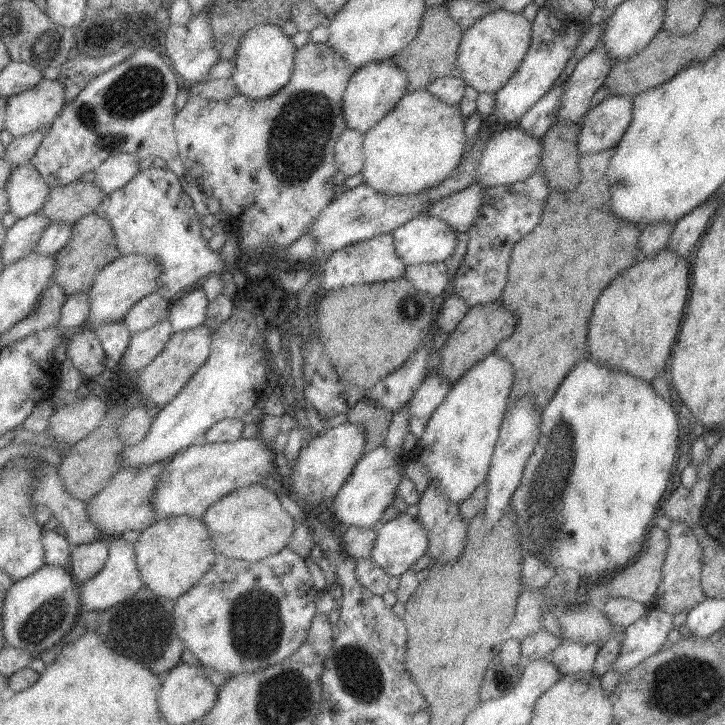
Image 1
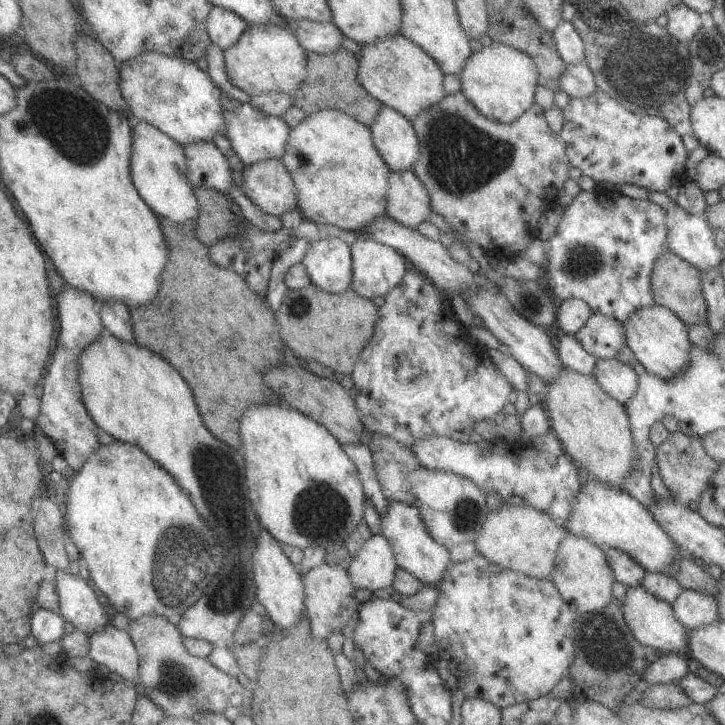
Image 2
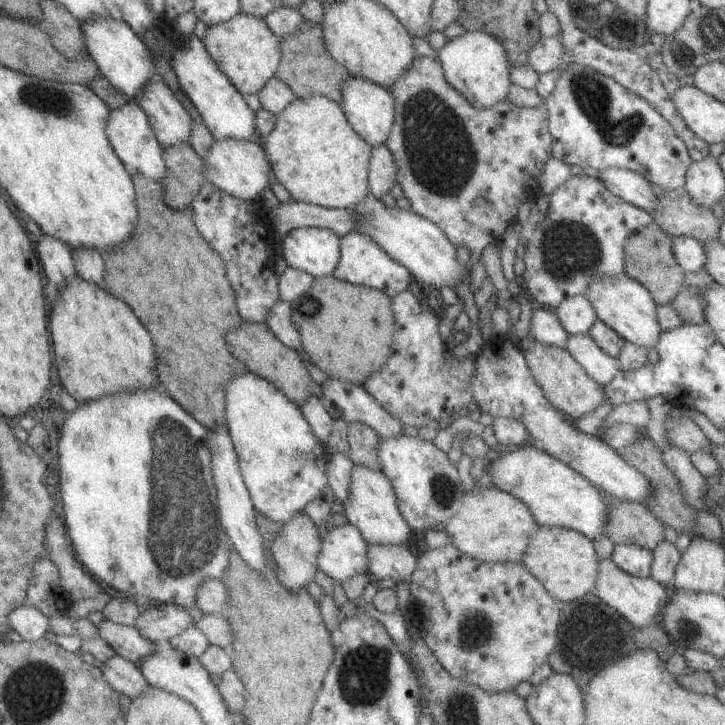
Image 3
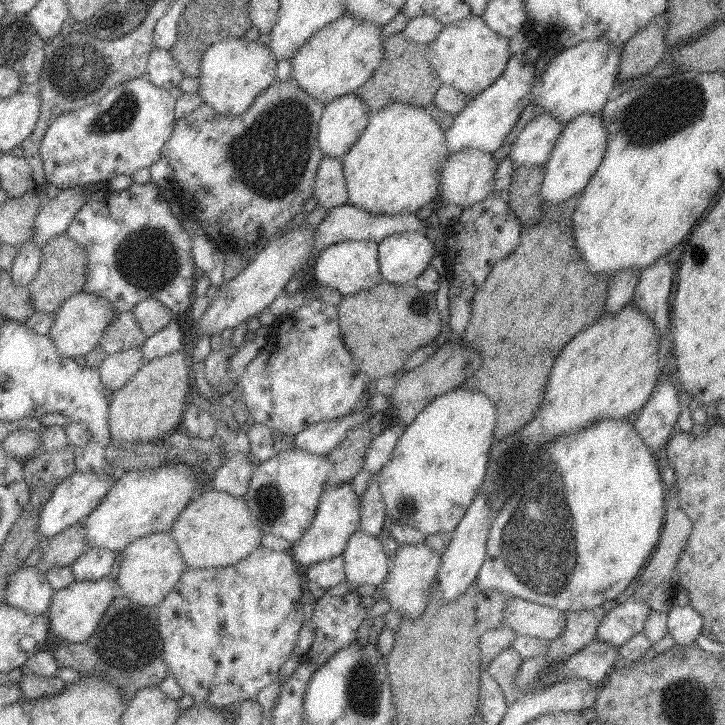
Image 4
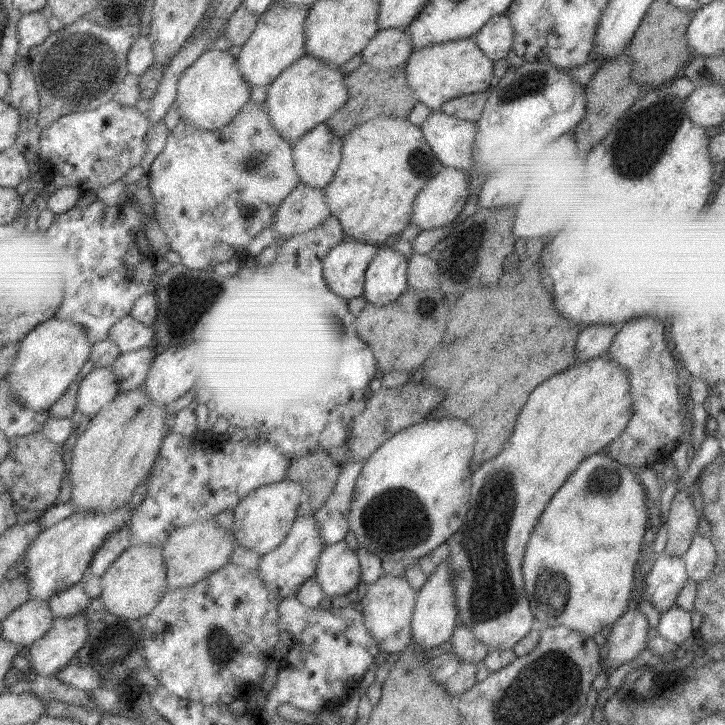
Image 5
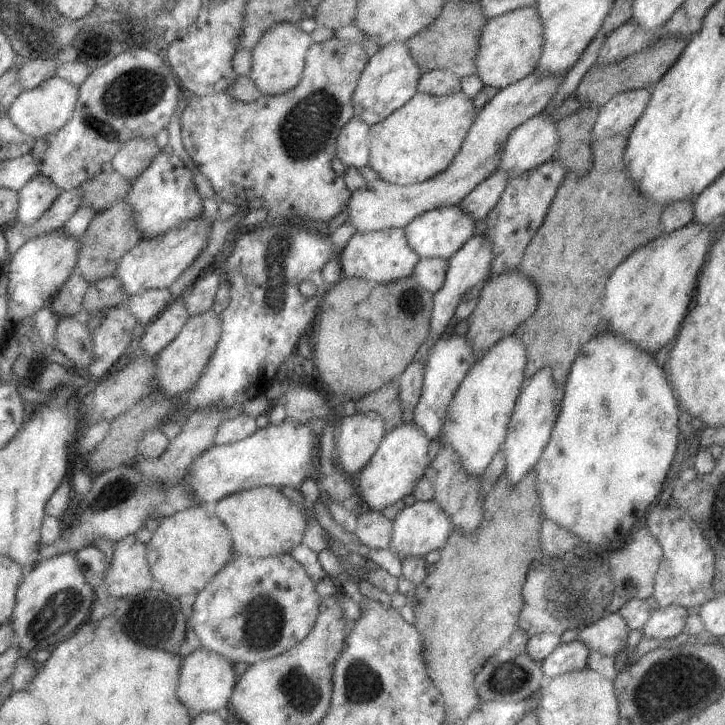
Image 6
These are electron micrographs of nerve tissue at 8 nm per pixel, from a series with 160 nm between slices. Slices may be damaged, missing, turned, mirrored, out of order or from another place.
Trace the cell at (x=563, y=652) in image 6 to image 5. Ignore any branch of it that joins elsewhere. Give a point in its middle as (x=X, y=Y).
(x=662, y=580)

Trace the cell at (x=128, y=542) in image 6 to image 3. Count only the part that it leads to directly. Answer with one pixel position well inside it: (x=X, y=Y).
(x=638, y=600)

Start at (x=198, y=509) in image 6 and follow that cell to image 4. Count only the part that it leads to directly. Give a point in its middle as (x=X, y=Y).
(x=150, y=568)

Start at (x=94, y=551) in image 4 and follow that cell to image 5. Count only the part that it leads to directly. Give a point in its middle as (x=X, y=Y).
(x=115, y=547)

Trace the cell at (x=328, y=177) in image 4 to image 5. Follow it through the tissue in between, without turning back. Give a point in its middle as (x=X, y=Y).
(x=307, y=207)

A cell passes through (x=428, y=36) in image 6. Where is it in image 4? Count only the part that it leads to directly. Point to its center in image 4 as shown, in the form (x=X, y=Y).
(x=405, y=76)

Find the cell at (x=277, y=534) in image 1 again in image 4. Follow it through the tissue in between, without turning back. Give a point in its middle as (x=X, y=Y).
(x=216, y=531)

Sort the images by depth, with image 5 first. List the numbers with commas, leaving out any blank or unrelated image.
5, 2, 4, 3, 1, 6

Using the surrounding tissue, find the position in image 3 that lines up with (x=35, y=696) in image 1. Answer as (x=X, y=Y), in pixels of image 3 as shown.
(x=689, y=696)

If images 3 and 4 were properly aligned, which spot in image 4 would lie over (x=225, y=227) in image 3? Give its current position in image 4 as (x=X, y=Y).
(x=499, y=227)

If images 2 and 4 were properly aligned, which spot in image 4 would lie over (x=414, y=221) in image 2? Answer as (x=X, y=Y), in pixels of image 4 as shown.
(x=310, y=221)

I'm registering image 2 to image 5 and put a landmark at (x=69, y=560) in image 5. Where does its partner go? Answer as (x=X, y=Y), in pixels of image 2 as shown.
(x=655, y=560)

